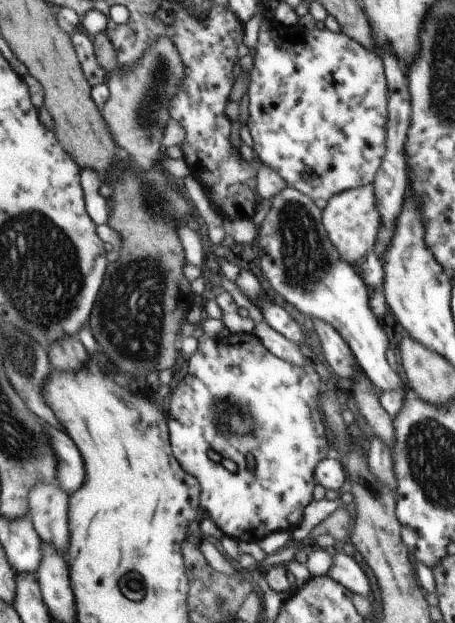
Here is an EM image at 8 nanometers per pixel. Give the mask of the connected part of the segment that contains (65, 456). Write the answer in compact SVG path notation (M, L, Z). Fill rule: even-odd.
M45 423L47 427L47 435L51 439L51 447L55 451L55 455L59 453L59 471L57 477L60 485L69 493L75 493L81 489L81 485L85 483L85 463L83 457L77 449L77 445L69 439L69 435L65 435L63 431L57 431L57 427L53 429L53 425Z

